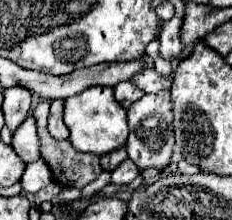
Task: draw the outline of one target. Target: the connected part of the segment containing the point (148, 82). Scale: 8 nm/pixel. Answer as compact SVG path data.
M145 69L141 73L137 73L133 79L131 79L141 91L145 93L157 93L157 91L163 91L163 89L169 89L171 83L173 83L173 77L163 77L159 75L155 69Z

